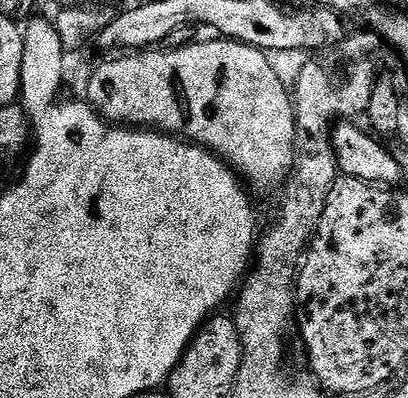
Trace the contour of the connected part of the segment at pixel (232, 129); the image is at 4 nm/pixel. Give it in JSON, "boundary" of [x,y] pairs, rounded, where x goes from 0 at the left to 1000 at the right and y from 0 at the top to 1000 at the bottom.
{"boundary":[[[512,93],[505,108],[468,103],[453,118],[417,118],[412,123],[355,123],[343,133],[306,133],[299,148],[267,148],[260,158],[248,158],[228,178],[228,191],[218,198],[218,241],[213,256],[250,299],[279,314],[314,314],[328,324],[382,324],[397,334],[412,334],[426,344],[451,344],[461,357],[505,369],[525,389],[534,389],[549,410],[559,410],[583,442],[596,445],[623,482],[659,480],[686,472],[699,452],[708,447],[711,430],[718,427],[718,369],[723,364],[723,284],[718,281],[718,244],[711,221],[699,219],[684,181],[669,171],[669,158],[657,136],[637,128],[632,118],[618,118],[603,108],[578,108],[574,98],[549,93]]]}

